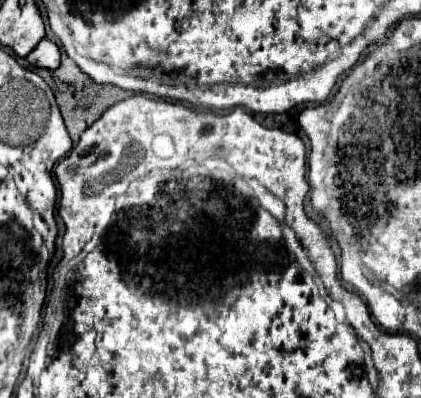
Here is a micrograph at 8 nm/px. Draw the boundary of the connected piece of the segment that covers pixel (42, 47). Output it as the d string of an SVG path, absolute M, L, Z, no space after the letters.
M41 40L39 46L27 56L27 60L35 66L41 66L41 68L47 68L47 70L55 70L59 68L59 58L61 58L61 52L57 48L55 42L51 40Z

